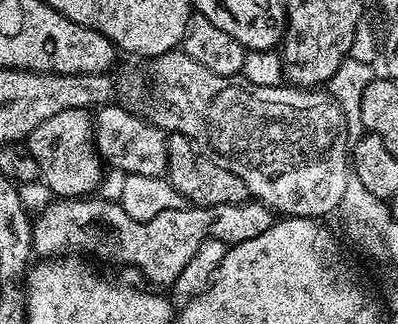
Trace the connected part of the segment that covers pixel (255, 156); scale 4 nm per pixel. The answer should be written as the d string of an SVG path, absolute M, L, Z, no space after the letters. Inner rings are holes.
M230 79L228 87L214 90L214 105L210 105L210 109L206 109L206 133L210 133L210 141L214 141L213 149L218 149L218 153L222 153L222 161L230 161L228 171L232 171L240 179L244 179L247 194L267 205L269 209L273 209L275 214L315 219L325 218L325 213L330 213L333 209L337 210L341 206L345 183L352 172L351 166L348 164L348 154L351 152L352 142L345 123L344 111L326 91L307 91L302 87L283 87L282 85L258 86L256 89L250 89L252 84L251 81L245 79Z

